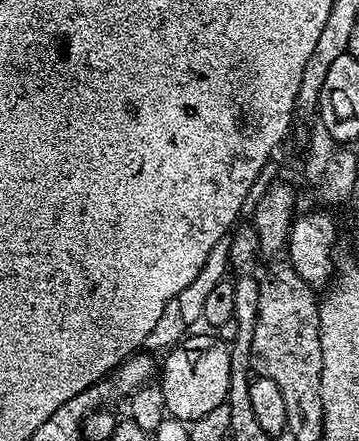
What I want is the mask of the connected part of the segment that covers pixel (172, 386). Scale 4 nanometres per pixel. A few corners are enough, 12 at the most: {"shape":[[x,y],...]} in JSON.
{"shape":[[195,334],[161,362],[167,414],[191,423],[227,401],[231,351]]}

